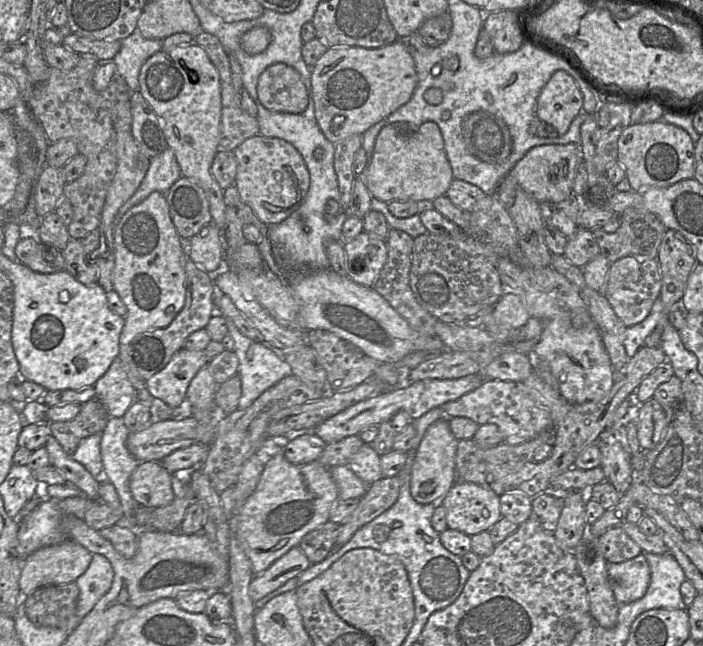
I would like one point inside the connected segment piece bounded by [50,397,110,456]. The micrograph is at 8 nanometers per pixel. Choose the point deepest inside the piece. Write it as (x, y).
(92, 418)

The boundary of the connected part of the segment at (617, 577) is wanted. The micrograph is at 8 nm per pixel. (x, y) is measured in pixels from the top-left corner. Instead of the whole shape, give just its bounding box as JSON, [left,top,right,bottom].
[607,554,650,605]

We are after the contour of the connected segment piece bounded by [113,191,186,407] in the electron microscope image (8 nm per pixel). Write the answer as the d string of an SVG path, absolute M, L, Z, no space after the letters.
M154 191L140 204L129 209L115 227L115 267L113 275L114 290L127 307L125 325L120 335L118 359L121 361L130 382L136 390L136 400L148 405L154 397L149 394L145 382L137 374L130 355L131 341L139 334L167 327L181 311L186 300L185 254L182 238L178 234L170 216L166 194Z

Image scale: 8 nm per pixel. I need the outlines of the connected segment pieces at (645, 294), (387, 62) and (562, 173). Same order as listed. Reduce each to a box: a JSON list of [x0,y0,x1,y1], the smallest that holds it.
[[602,256,662,327],[311,39,417,144],[510,143,583,203]]

